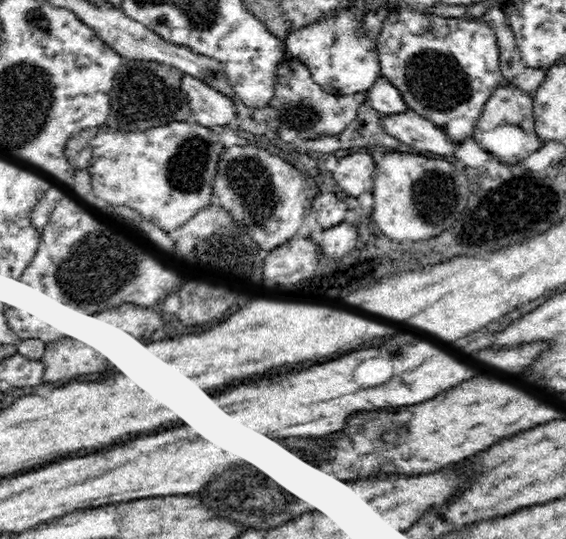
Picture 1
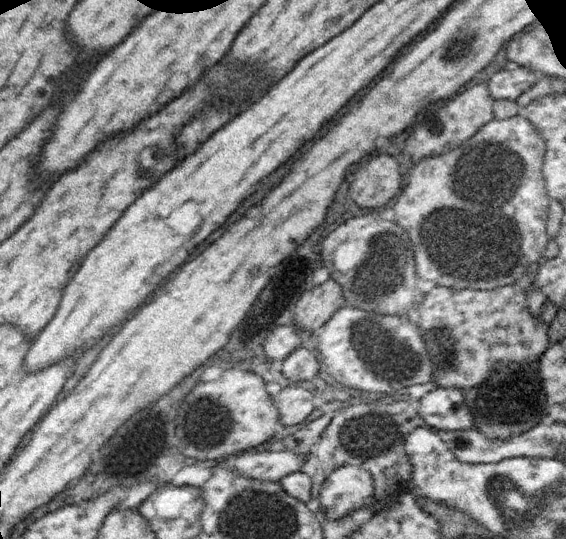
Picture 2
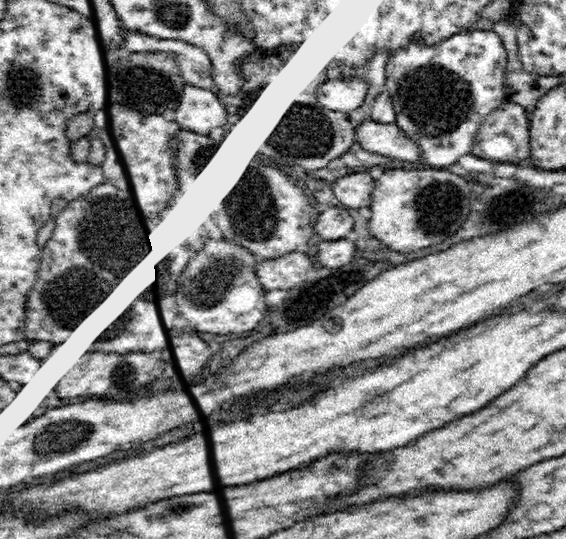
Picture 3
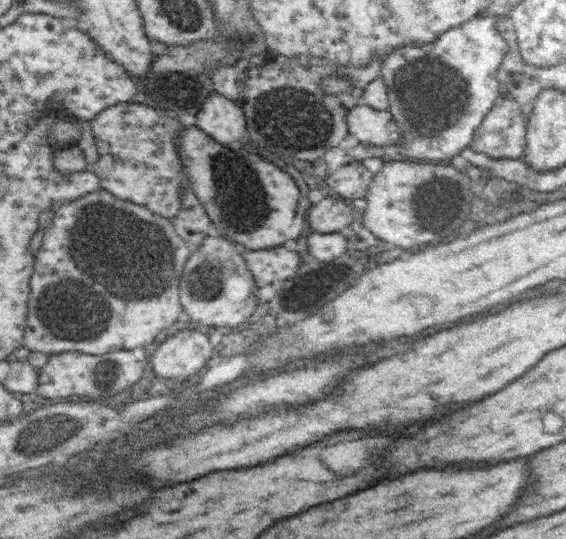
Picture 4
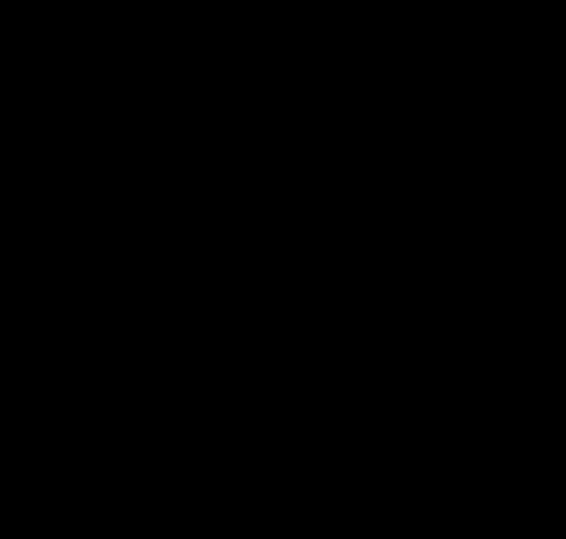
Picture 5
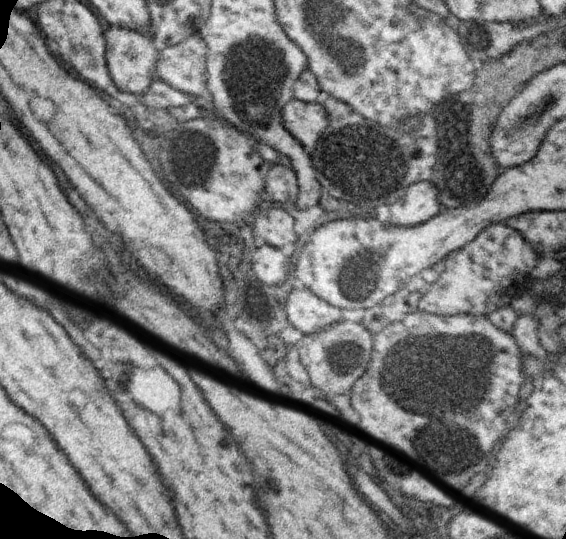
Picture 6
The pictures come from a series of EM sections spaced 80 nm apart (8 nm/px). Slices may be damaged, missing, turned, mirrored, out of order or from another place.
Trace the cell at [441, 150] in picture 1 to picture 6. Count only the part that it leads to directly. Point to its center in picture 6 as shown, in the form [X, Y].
[306, 122]

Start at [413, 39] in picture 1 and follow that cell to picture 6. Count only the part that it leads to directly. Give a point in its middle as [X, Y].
[251, 67]

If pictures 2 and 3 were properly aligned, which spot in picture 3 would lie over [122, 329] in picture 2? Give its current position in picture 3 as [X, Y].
[469, 324]

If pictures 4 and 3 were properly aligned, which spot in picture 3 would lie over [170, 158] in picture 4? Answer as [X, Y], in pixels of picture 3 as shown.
[151, 154]

